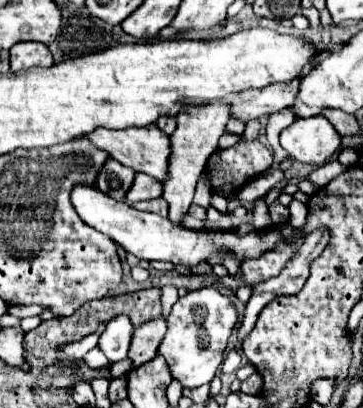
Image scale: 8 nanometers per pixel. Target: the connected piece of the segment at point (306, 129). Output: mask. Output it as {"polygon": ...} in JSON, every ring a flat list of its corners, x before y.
{"polygon":[[310,116,308,120,294,120,284,128,280,146,292,160,320,166,340,148,340,134,324,116]]}

